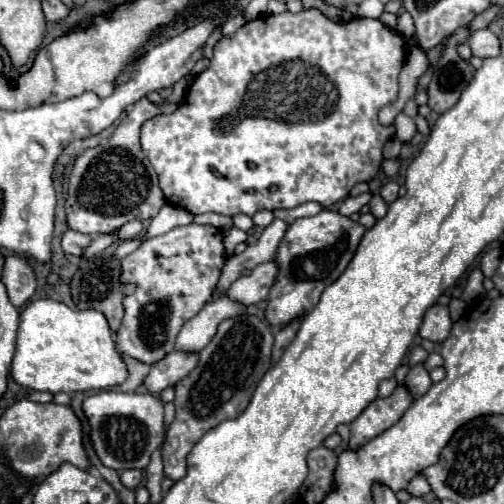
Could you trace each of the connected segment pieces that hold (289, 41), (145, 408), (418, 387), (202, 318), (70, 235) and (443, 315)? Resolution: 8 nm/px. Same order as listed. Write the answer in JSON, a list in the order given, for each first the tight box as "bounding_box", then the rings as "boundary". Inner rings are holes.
[{"bounding_box":[142,8,406,216],"boundary":[[[306,8],[298,14],[282,12],[264,18],[256,18],[246,22],[234,36],[222,38],[214,46],[212,64],[194,78],[190,84],[184,104],[178,106],[174,114],[160,114],[150,118],[142,126],[142,150],[148,156],[150,164],[154,166],[156,174],[160,176],[160,188],[166,200],[174,206],[180,206],[192,214],[204,212],[218,212],[226,216],[234,214],[248,214],[254,216],[258,210],[276,210],[276,208],[296,208],[308,200],[330,208],[332,204],[344,200],[352,186],[358,182],[370,182],[376,178],[380,164],[384,162],[384,144],[396,134],[396,128],[382,126],[378,122],[380,108],[396,102],[398,98],[398,74],[406,58],[406,40],[392,28],[384,26],[380,20],[374,18],[352,18],[348,22],[332,22],[316,8]]]},{"bounding_box":[84,390,166,470],"boundary":[[[102,390],[84,400],[84,412],[88,416],[92,434],[90,440],[104,466],[114,470],[146,468],[150,454],[158,450],[166,436],[164,404],[152,394],[122,394],[114,390]]]},{"bounding_box":[406,364,432,394],"boundary":[[[416,364],[410,368],[410,372],[406,376],[406,386],[412,394],[424,394],[432,386],[432,380],[430,380],[424,364]]]},{"bounding_box":[176,294,246,352],"boundary":[[[226,294],[220,296],[218,300],[212,300],[192,320],[188,320],[182,326],[176,338],[176,350],[200,352],[212,340],[222,320],[228,320],[230,316],[240,316],[244,312],[246,312],[246,306],[242,302],[230,300]]]},{"bounding_box":[60,230,90,256],"boundary":[[[66,230],[62,234],[62,240],[60,240],[60,246],[62,246],[64,254],[72,254],[72,256],[80,256],[82,250],[88,244],[90,244],[90,236],[80,234],[80,232],[74,232],[74,230]]]},{"bounding_box":[420,304,452,344],"boundary":[[[434,304],[424,314],[424,320],[422,320],[422,326],[420,326],[420,336],[440,344],[440,342],[446,340],[446,336],[450,336],[450,330],[452,330],[452,318],[450,318],[448,306]]]}]

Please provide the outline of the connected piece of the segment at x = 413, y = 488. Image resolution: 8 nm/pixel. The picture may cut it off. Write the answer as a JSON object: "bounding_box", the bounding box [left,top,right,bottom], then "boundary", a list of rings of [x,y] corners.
{"bounding_box":[406,474,432,496],"boundary":[[[416,474],[416,476],[410,480],[410,484],[406,486],[406,490],[408,490],[412,496],[424,496],[424,494],[432,492],[428,480],[426,480],[422,474]]]}

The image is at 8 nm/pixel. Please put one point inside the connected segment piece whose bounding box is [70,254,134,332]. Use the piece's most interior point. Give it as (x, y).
(96, 284)

